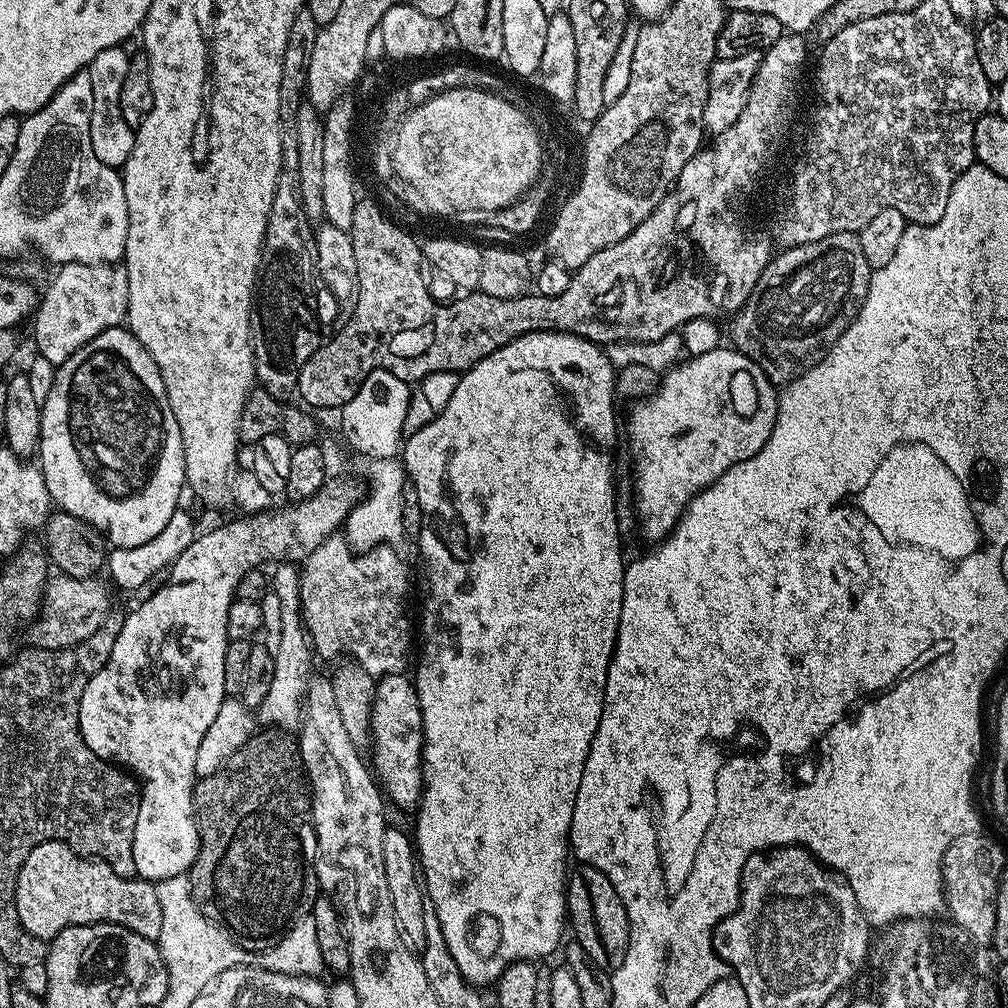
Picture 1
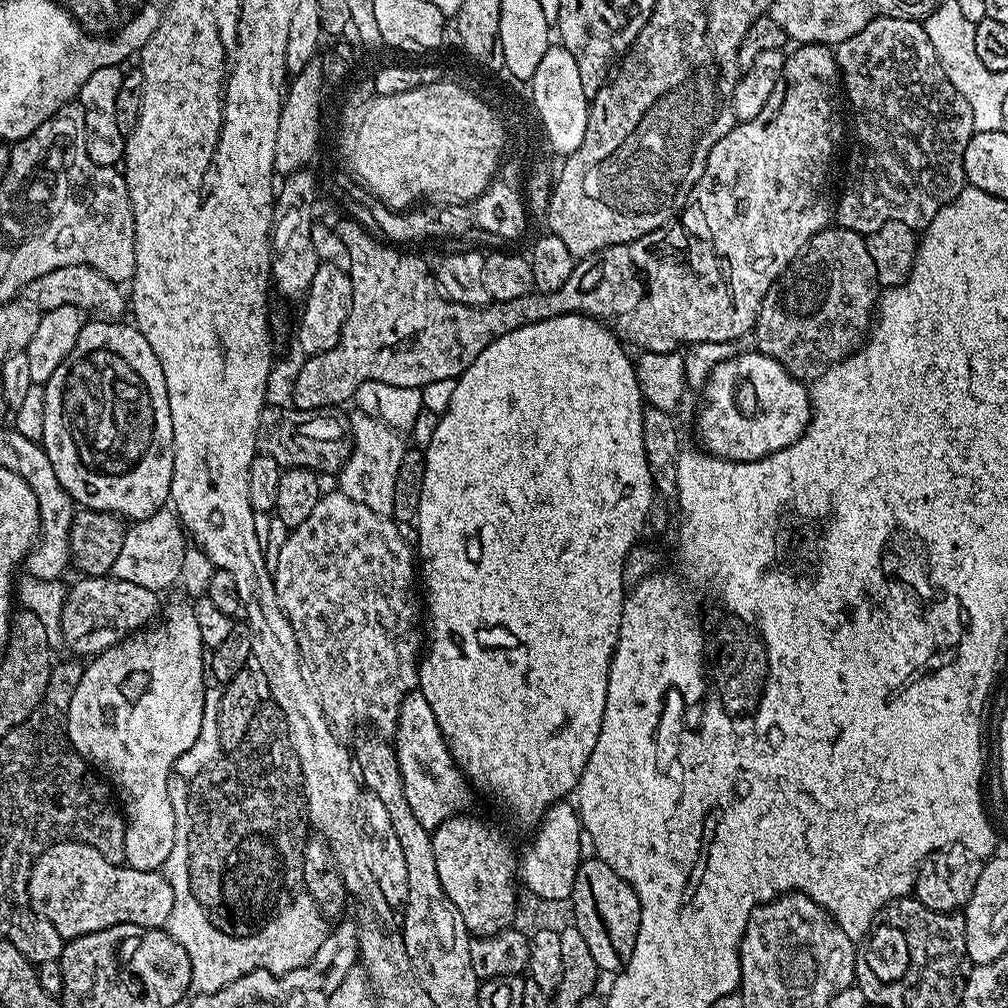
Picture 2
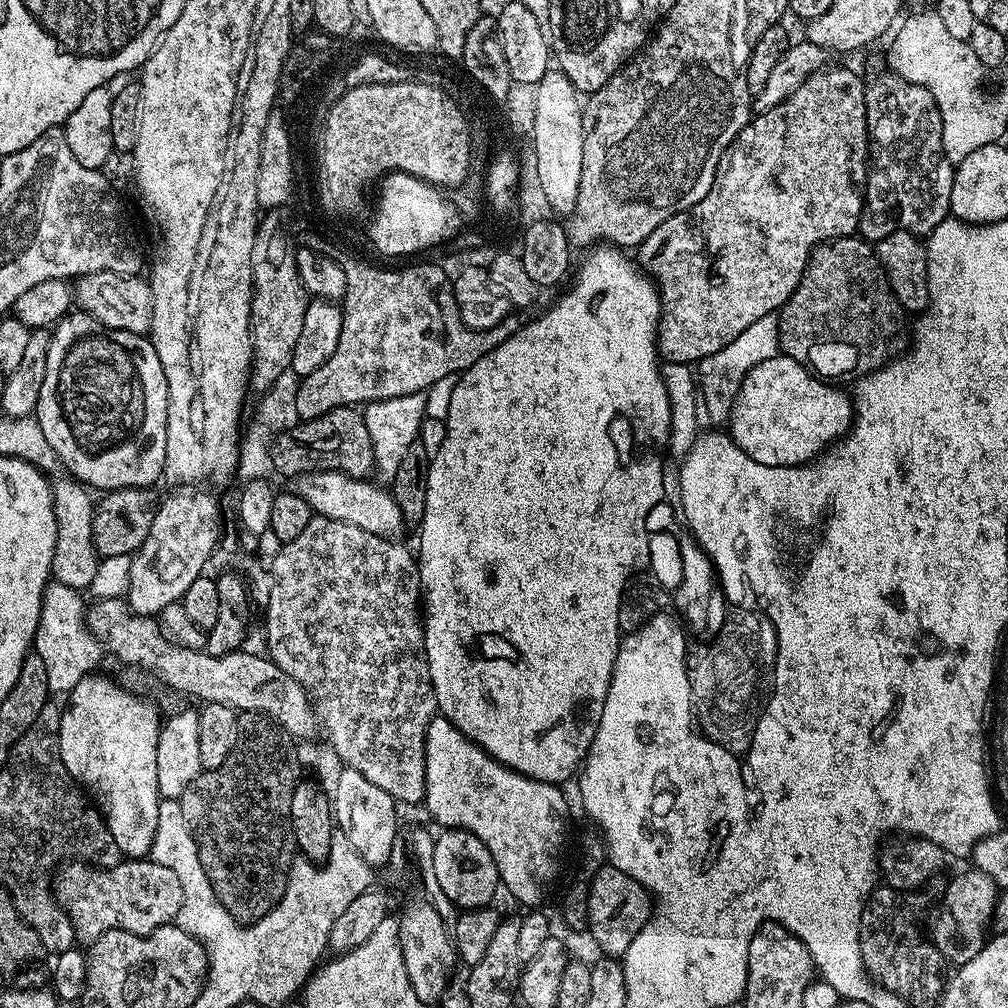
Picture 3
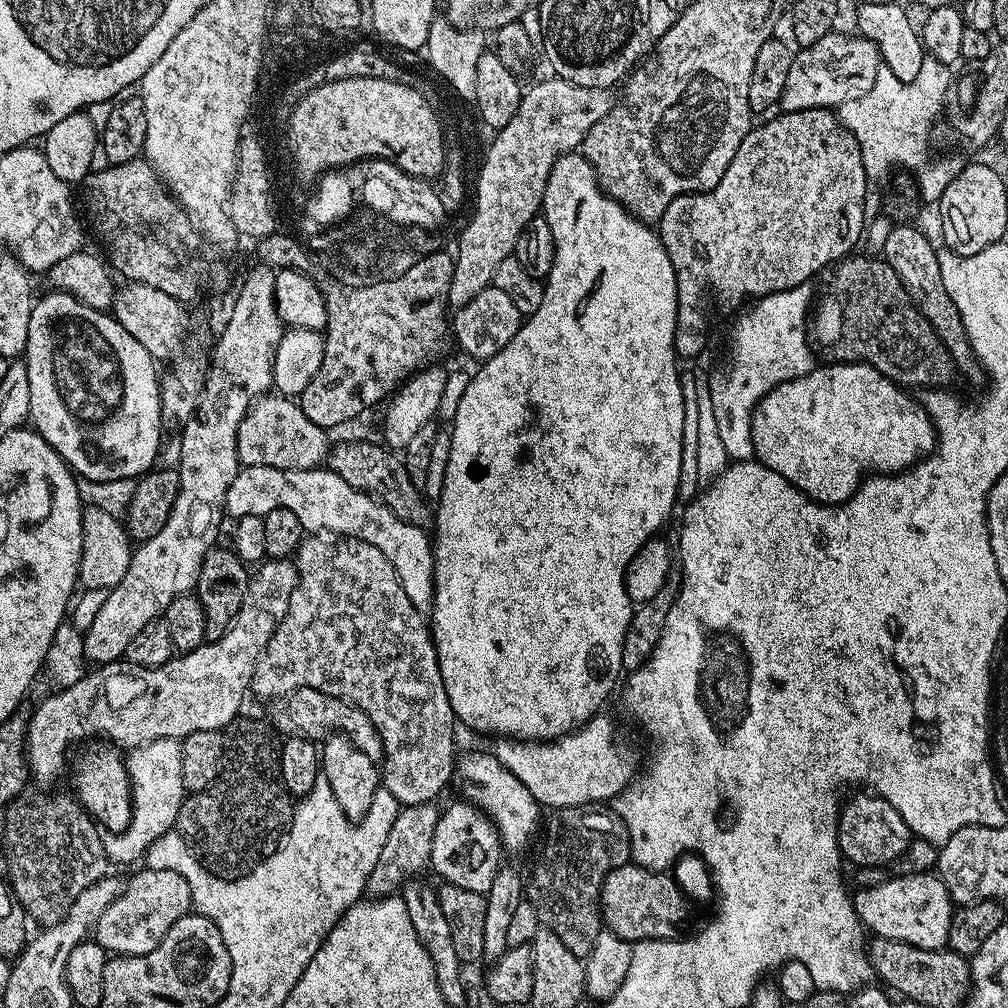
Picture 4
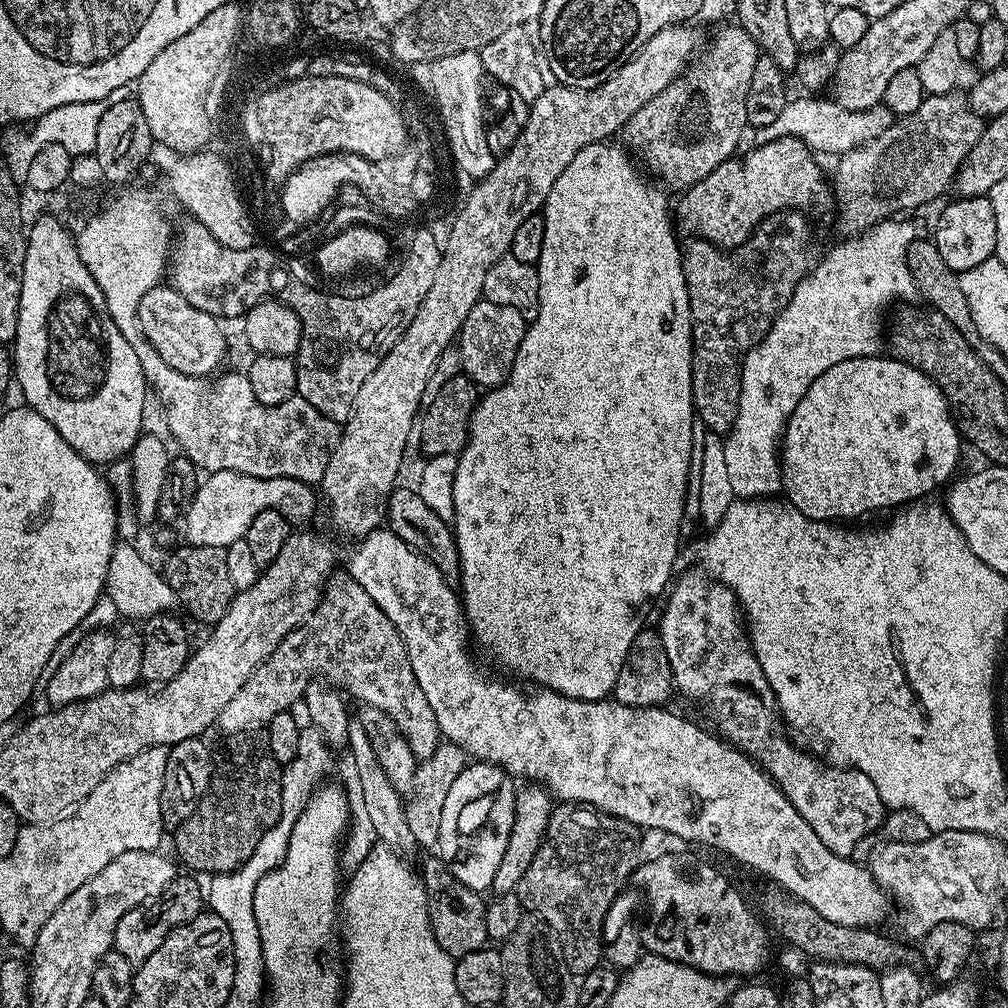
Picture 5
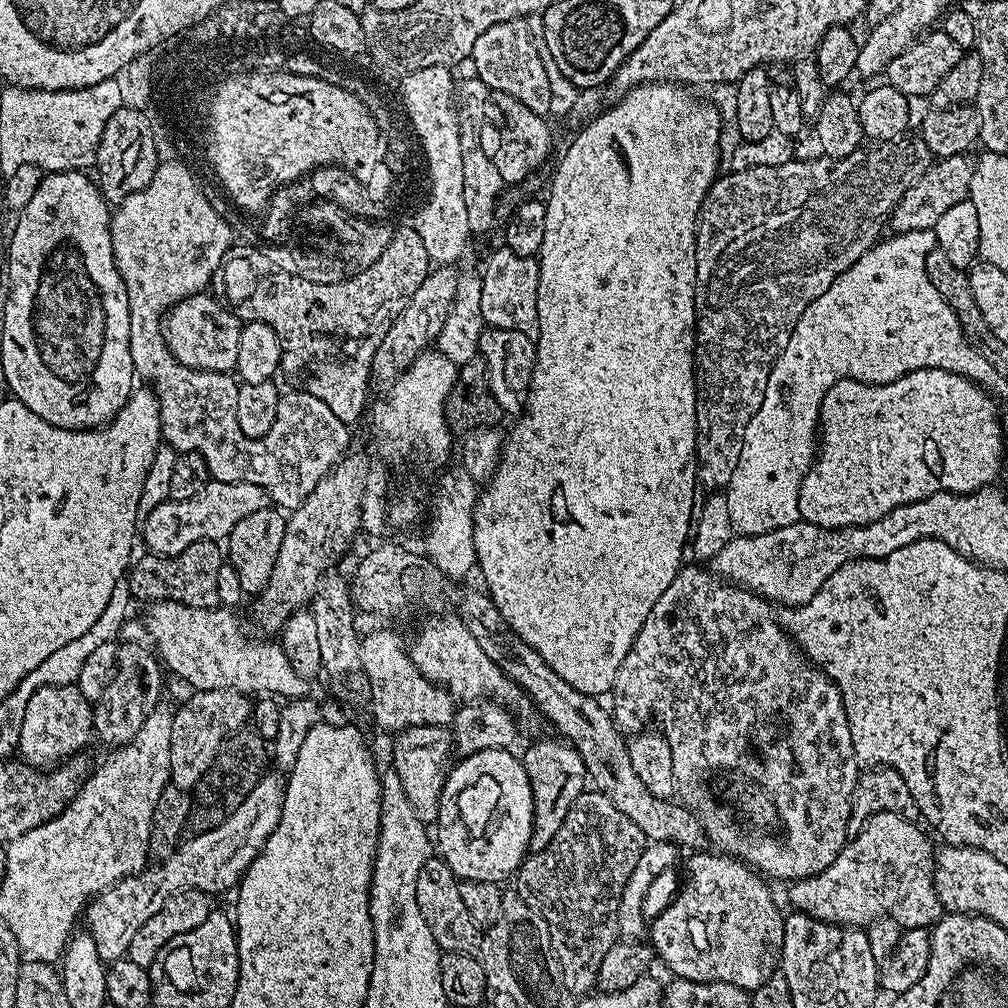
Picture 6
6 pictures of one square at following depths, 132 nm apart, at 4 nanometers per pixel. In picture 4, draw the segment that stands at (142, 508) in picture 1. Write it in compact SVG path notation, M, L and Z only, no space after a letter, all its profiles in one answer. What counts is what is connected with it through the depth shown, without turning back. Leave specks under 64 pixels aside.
M52 290L47 294L49 296L44 296L41 300L39 297L32 305L30 334L26 338L22 357L22 363L26 366L26 374L30 378L30 410L28 414L31 427L68 463L69 468L77 477L105 483L112 479L133 479L144 476L157 463L157 461L155 462L156 455L160 452L160 428L162 429L160 385L162 380L158 372L156 376L157 361L152 359L152 355L146 350L146 346L142 346L142 342L138 342L138 338L126 334L126 330L117 322L115 316L86 306L79 298L72 296L69 292Z

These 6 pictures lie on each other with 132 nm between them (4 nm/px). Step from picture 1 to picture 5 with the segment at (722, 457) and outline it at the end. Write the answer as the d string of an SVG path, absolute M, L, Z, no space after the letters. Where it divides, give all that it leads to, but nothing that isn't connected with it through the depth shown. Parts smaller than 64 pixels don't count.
M888 354L850 358L846 362L838 362L834 366L830 366L830 370L826 370L826 374L818 374L818 378L814 378L810 390L806 390L806 394L802 394L802 402L798 402L798 406L794 406L780 440L782 492L788 503L794 505L802 514L806 514L812 520L829 522L846 522L844 520L852 520L855 516L864 516L867 512L876 512L879 508L893 507L892 509L895 509L897 506L908 506L919 501L916 500L919 496L928 496L939 484L947 485L953 479L952 471L955 470L956 463L960 460L960 444L962 445L960 429L954 419L952 409L948 407L948 400L942 394L940 387L926 374L922 374L922 370Z

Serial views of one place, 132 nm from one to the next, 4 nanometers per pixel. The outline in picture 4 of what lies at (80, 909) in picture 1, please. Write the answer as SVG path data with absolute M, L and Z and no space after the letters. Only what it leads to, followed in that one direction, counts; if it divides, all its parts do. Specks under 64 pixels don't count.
M141 868L141 872L126 880L118 898L114 898L114 902L102 910L102 918L96 920L94 939L109 954L141 956L154 950L162 938L166 938L170 926L193 911L190 885L182 874L174 874L174 870L165 868Z

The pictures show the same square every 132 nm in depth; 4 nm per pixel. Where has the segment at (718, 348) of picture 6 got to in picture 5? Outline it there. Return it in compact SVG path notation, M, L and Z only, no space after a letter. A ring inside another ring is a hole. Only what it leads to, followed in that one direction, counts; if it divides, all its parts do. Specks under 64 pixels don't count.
M953 90L941 96L925 95L918 110L909 116L901 116L877 137L865 144L850 149L835 162L836 177L831 177L830 188L836 191L836 208L840 211L840 224L845 233L859 234L883 220L891 220L897 214L904 214L907 208L920 208L936 200L953 185L956 172L970 154L974 142L982 134L985 121L969 108L969 101ZM800 210L785 211L782 216L784 224L780 221L781 217L779 215L767 217L760 221L760 227L748 237L748 241L736 248L725 250L708 240L692 238L687 241L689 244L686 244L686 247L683 249L684 273L686 274L688 301L690 302L690 314L692 315L692 402L695 411L698 413L698 420L705 425L709 433L726 434L731 430L736 411L740 405L740 375L744 369L745 356L772 329L772 323L776 321L776 315L788 305L794 290L798 286L798 282L802 282L802 278L808 275L814 267L812 255L816 252L816 244L812 241L812 228L808 225L808 220L804 216L807 215Z

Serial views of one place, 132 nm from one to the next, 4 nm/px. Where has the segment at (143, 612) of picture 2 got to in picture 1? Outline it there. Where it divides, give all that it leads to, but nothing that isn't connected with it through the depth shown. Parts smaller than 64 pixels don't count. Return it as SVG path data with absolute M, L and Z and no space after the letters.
M56 574L44 586L40 615L30 626L31 645L35 648L75 648L104 627L104 619L113 611L112 596L100 578L70 578Z

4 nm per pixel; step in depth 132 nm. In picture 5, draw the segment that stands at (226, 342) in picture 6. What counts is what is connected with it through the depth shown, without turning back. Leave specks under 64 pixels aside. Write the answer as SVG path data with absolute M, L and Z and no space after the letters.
M171 286L154 287L142 297L142 302L138 302L138 322L150 346L154 346L154 350L162 354L162 359L170 362L170 366L174 366L174 370L182 374L208 378L224 360L224 332L220 329L221 321L190 305Z

